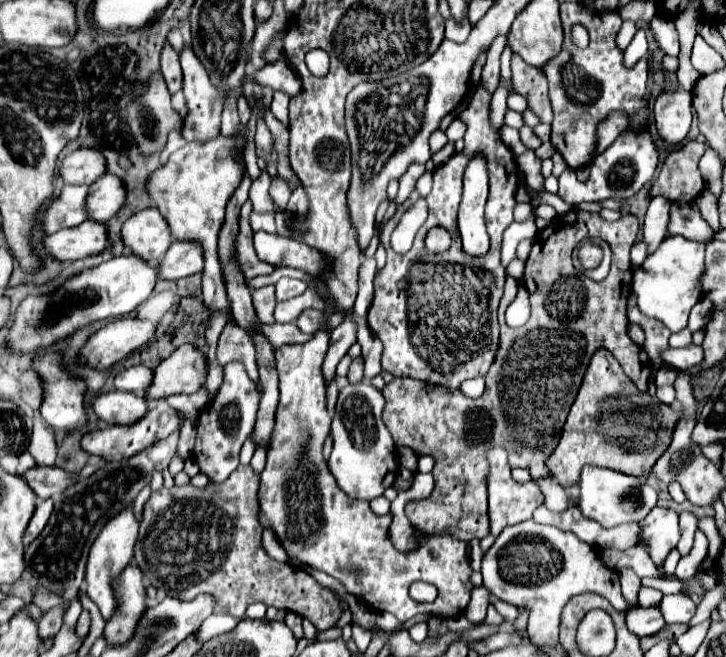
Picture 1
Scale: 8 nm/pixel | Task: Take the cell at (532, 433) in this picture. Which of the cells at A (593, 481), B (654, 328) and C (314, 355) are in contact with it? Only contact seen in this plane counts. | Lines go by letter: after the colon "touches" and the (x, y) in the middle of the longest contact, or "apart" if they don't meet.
A: apart
B: touches (627, 308)
C: touches (440, 535)

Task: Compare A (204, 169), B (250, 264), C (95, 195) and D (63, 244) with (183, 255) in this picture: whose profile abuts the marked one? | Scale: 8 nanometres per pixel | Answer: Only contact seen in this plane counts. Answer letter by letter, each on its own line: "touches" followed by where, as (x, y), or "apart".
A: touches (201, 249)
B: apart
C: apart
D: apart

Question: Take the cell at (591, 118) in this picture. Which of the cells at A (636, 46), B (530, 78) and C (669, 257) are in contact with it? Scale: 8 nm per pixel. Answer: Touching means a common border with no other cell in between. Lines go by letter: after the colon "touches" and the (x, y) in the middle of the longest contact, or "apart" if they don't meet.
A: touches (636, 61)
B: touches (548, 96)
C: apart

